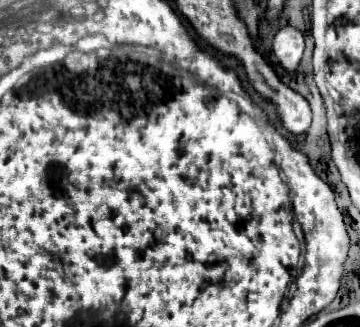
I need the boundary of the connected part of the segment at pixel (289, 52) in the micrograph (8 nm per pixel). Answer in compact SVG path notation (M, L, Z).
M290 25L280 27L280 31L274 37L272 49L284 69L296 71L296 67L302 59L302 53L304 53L304 35Z

